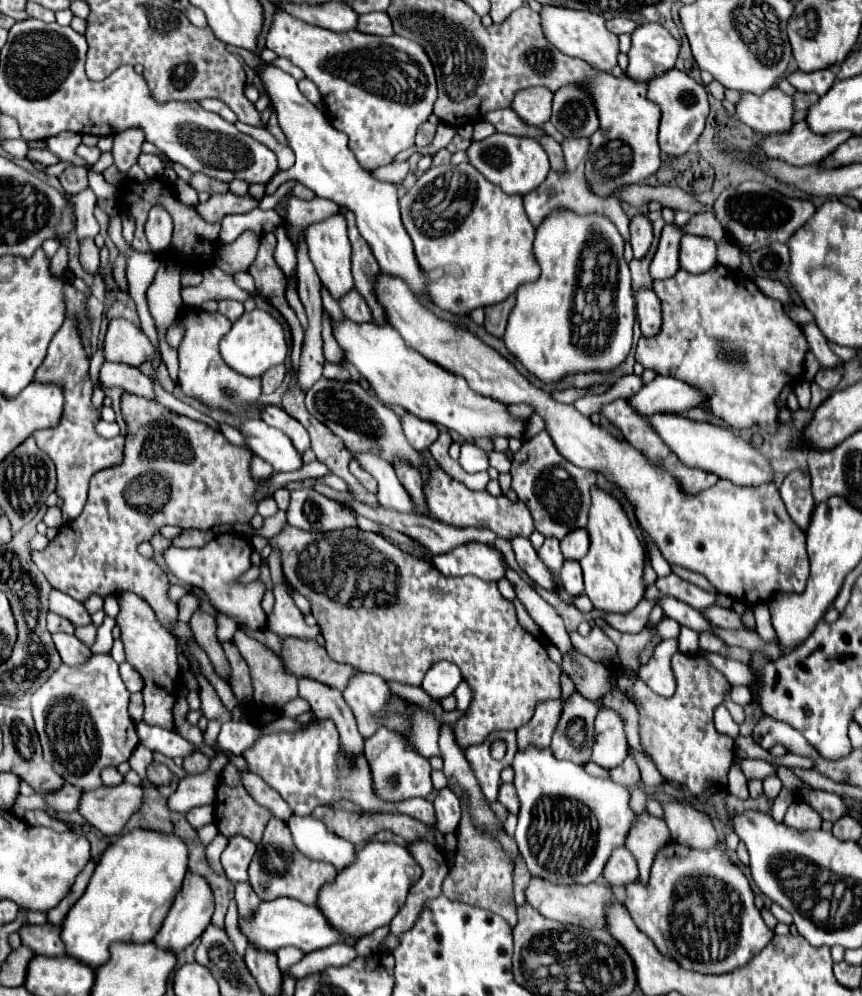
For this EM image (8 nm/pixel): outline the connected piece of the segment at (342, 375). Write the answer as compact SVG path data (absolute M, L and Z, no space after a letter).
M325 362L325 366L323 366L323 376L329 380L343 380L343 382L349 380L349 372L345 366L329 364L329 362Z

